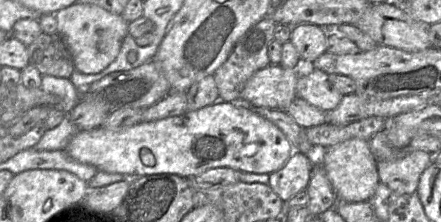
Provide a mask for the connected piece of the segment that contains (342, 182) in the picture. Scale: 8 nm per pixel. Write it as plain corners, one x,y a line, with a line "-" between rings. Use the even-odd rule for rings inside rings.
353,138
321,150
321,165
337,196
338,201
366,202
374,195
380,182
377,161
368,140

